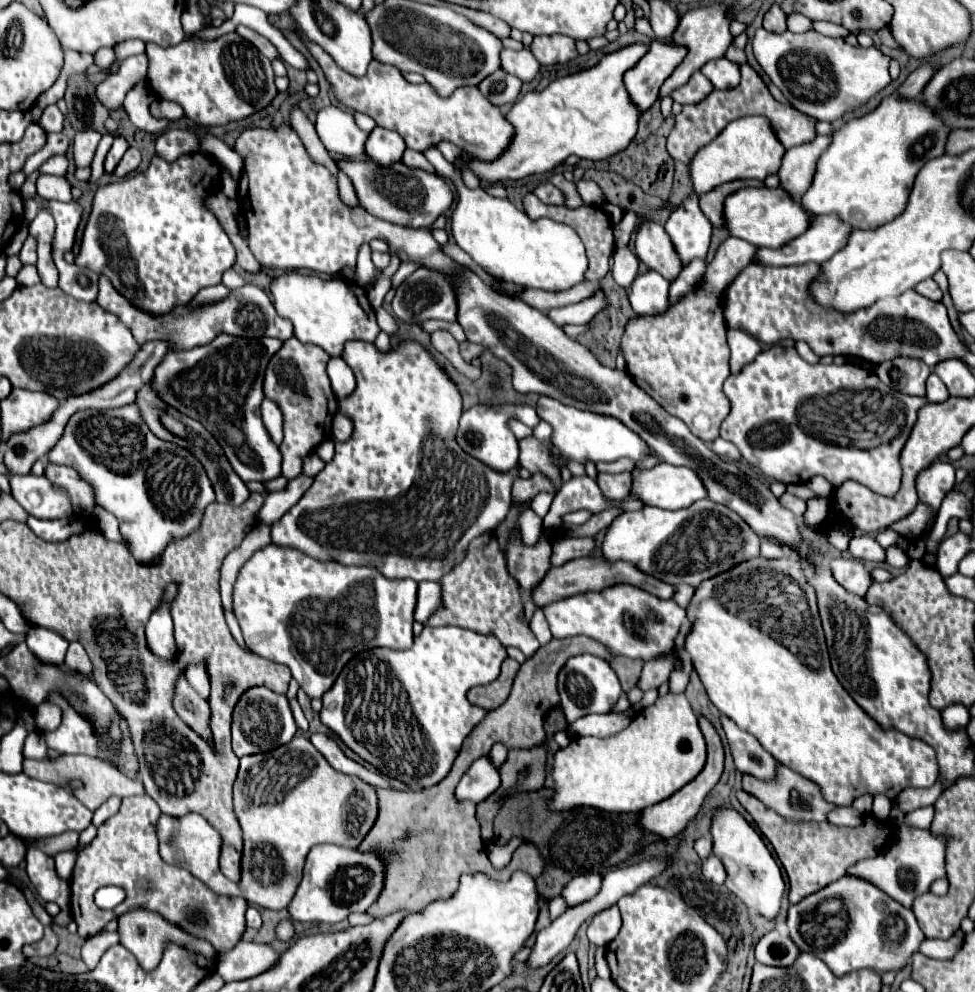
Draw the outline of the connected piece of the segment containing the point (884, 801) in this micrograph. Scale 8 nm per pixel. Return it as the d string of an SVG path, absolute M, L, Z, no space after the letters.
M875 795L871 815L873 815L877 821L885 821L885 819L889 817L889 811L891 811L891 801L889 801L885 795Z

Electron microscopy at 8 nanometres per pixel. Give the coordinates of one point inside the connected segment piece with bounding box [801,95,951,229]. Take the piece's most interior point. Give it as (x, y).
(865, 175)

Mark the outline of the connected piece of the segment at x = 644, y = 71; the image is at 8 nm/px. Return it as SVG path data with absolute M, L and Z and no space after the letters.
M651 41L649 53L625 73L625 87L641 111L649 109L657 101L661 85L685 55L685 47L673 47L669 41Z

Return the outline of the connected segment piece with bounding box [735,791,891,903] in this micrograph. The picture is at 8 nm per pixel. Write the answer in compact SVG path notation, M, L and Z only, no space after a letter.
M737 791L735 795L745 807L745 811L753 817L759 831L767 837L767 841L771 841L779 861L783 863L785 873L789 877L789 903L799 903L803 897L833 883L835 879L845 875L849 865L861 859L875 857L881 851L885 837L891 833L889 823L877 825L871 815L867 815L865 823L855 829L837 827L831 823L791 823L781 819L773 809L765 807L753 795L747 795L745 791Z

